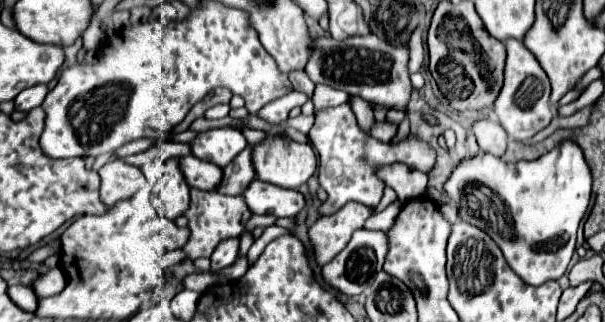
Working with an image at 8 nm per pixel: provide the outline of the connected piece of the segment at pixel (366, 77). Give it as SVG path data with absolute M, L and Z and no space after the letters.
M329 36L313 40L313 54L305 66L307 76L313 82L327 84L331 88L343 90L351 96L361 96L367 102L381 104L385 108L395 108L407 114L407 104L411 100L411 80L409 80L409 46L389 44L379 36L353 36L337 42Z

